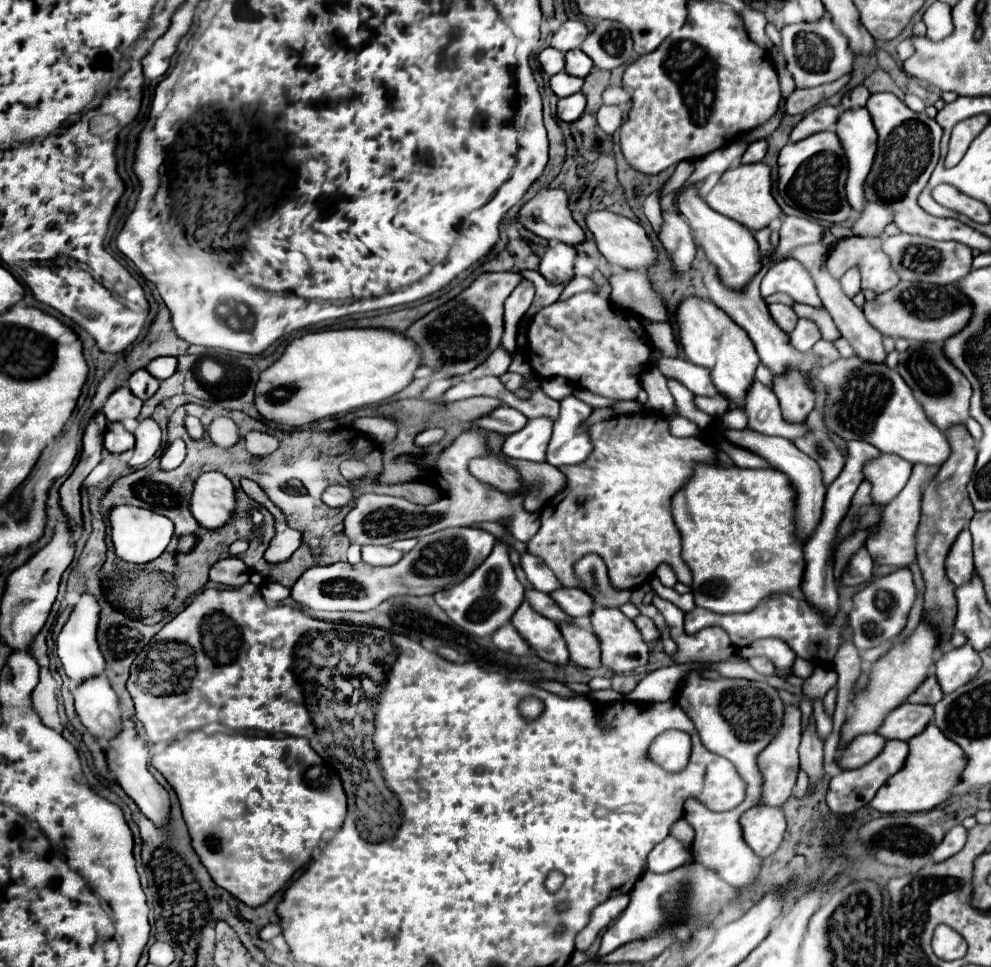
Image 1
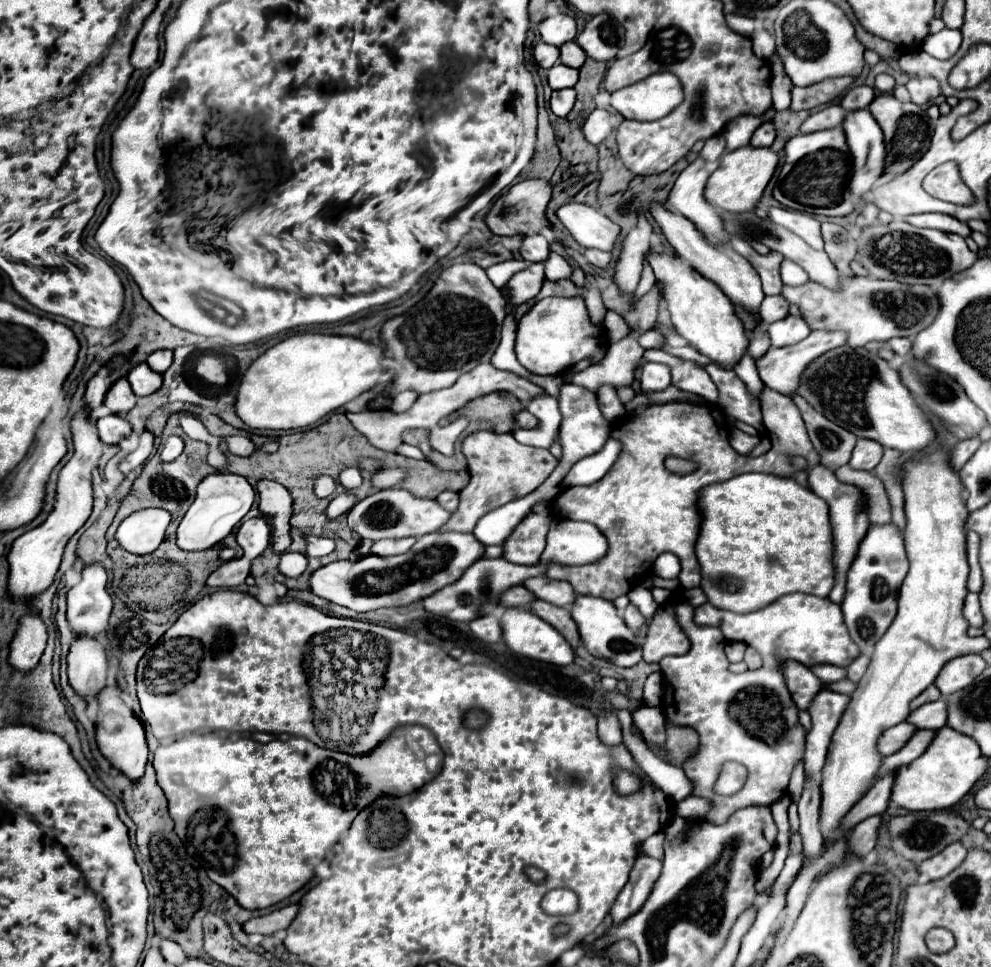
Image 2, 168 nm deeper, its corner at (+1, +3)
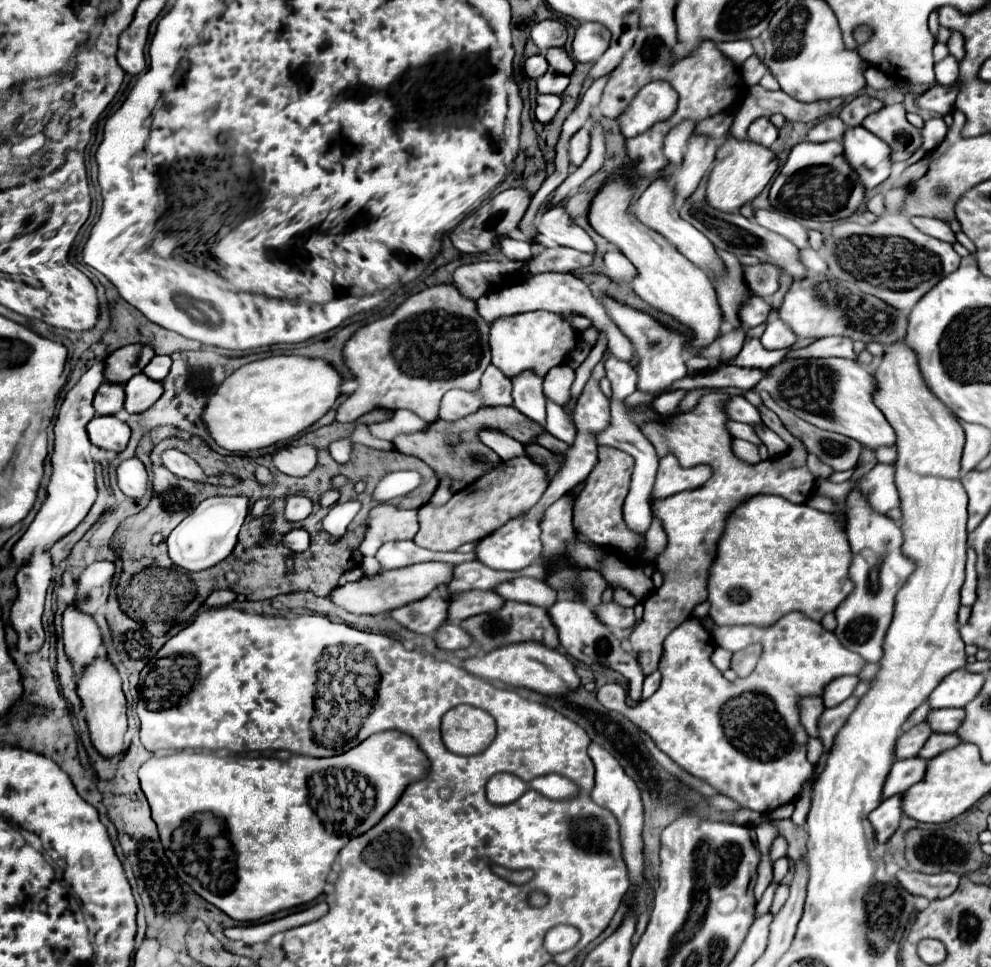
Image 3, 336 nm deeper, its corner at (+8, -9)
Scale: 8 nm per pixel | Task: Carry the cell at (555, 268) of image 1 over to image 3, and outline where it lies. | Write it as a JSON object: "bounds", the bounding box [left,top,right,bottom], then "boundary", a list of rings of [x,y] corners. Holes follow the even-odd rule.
{"bounds":[500,238,532,262],"boundary":[[[502,238],[500,248],[508,260],[526,262],[532,256],[532,244],[530,242],[522,242],[522,240],[514,240],[514,238]]]}

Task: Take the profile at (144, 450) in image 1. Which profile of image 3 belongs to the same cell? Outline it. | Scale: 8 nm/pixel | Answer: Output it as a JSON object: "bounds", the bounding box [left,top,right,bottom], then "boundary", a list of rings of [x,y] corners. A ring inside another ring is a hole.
{"bounds":[118,458,148,500],"boundary":[[[130,458],[118,466],[118,486],[134,500],[140,500],[148,490],[148,472],[138,458]]]}

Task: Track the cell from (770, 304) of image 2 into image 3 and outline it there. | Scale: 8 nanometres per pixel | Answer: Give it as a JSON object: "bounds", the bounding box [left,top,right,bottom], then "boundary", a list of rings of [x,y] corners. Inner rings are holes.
{"bounds":[738,296,770,328],"boundary":[[[752,296],[752,298],[742,302],[742,306],[738,310],[738,320],[746,328],[754,328],[754,326],[758,326],[758,324],[762,324],[766,320],[768,312],[770,312],[770,306],[762,298]]]}

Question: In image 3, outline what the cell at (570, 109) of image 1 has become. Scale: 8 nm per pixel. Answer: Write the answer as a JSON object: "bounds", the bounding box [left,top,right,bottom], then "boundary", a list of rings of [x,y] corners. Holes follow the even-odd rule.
{"bounds":[534,94,562,124],"boundary":[[[538,94],[536,110],[534,110],[536,120],[542,122],[542,124],[548,124],[554,118],[556,110],[560,108],[560,104],[562,104],[560,96],[556,96],[556,94]]]}

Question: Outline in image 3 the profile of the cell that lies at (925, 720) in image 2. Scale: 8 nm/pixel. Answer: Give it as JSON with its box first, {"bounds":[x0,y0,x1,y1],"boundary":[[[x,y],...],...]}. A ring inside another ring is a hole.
{"bounds":[928,708,964,732],"boundary":[[[944,708],[944,710],[932,710],[928,714],[928,724],[934,732],[956,732],[964,720],[962,708]]]}

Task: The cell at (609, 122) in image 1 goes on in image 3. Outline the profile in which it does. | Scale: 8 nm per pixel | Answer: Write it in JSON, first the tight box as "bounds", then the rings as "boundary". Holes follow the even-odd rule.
{"bounds":[568,128,590,166],"boundary":[[[582,128],[570,140],[570,146],[568,146],[570,164],[580,166],[584,162],[584,158],[588,156],[588,148],[590,148],[590,132],[586,128]]]}

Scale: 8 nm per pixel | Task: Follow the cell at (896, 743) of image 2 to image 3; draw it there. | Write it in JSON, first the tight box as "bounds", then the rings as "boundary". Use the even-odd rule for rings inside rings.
{"bounds":[896,722,932,758],"boundary":[[[922,722],[916,728],[904,732],[898,738],[898,742],[896,742],[896,756],[898,758],[912,758],[912,756],[916,756],[930,736],[932,736],[932,728],[928,726],[928,722]]]}

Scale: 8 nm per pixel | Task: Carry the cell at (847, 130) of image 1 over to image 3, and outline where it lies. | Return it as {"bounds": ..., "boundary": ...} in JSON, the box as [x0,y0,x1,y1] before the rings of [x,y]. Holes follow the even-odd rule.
{"bounds":[844,126,892,190],"boundary":[[[862,126],[848,128],[844,134],[844,156],[848,164],[858,172],[866,190],[876,188],[890,176],[890,152],[892,150],[888,144],[884,144],[884,140]]]}

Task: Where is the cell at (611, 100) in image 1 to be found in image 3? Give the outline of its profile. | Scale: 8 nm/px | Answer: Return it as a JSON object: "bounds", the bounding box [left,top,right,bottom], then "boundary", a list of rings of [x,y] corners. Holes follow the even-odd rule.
{"bounds":[618,82,676,138],"boundary":[[[668,82],[646,84],[630,102],[628,110],[618,118],[620,132],[626,138],[646,132],[654,122],[670,118],[676,110],[676,102],[676,92]]]}

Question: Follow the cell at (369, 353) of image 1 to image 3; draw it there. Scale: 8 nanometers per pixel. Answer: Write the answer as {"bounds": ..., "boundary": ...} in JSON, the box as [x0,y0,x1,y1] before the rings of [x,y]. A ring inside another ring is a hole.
{"bounds":[202,356,340,454],"boundary":[[[268,356],[234,370],[208,398],[202,422],[212,440],[234,454],[268,448],[310,428],[340,396],[340,376],[324,360]]]}

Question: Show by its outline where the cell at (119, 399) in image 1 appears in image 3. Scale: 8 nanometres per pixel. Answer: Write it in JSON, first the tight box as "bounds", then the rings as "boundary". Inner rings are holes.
{"bounds":[94,382,124,416],"boundary":[[[102,382],[94,394],[94,408],[100,416],[112,416],[124,408],[124,386]]]}

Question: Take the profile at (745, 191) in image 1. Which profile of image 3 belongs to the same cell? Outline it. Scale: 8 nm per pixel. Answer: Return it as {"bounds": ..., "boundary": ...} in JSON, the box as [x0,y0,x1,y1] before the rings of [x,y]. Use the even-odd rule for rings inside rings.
{"bounds":[706,136,778,212],"boundary":[[[726,136],[726,142],[716,152],[714,168],[708,178],[706,200],[710,206],[722,212],[736,212],[740,210],[740,206],[754,200],[764,190],[764,186],[770,182],[776,170],[778,170],[778,158],[770,148],[752,144],[752,140],[738,140],[734,136]]]}

